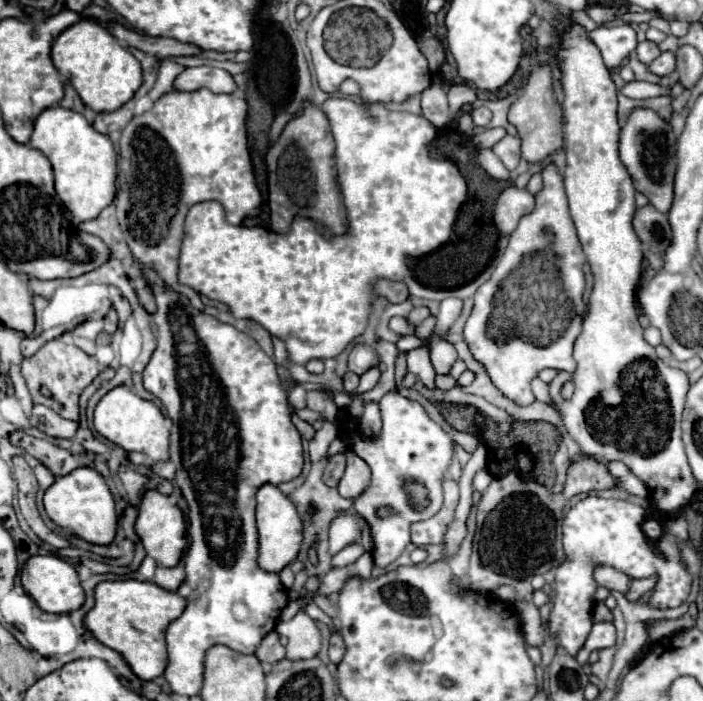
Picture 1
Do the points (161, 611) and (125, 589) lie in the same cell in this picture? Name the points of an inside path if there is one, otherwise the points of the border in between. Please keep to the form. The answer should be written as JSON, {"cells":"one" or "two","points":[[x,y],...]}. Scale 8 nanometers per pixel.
{"cells":"one","points":[[126,588]]}

